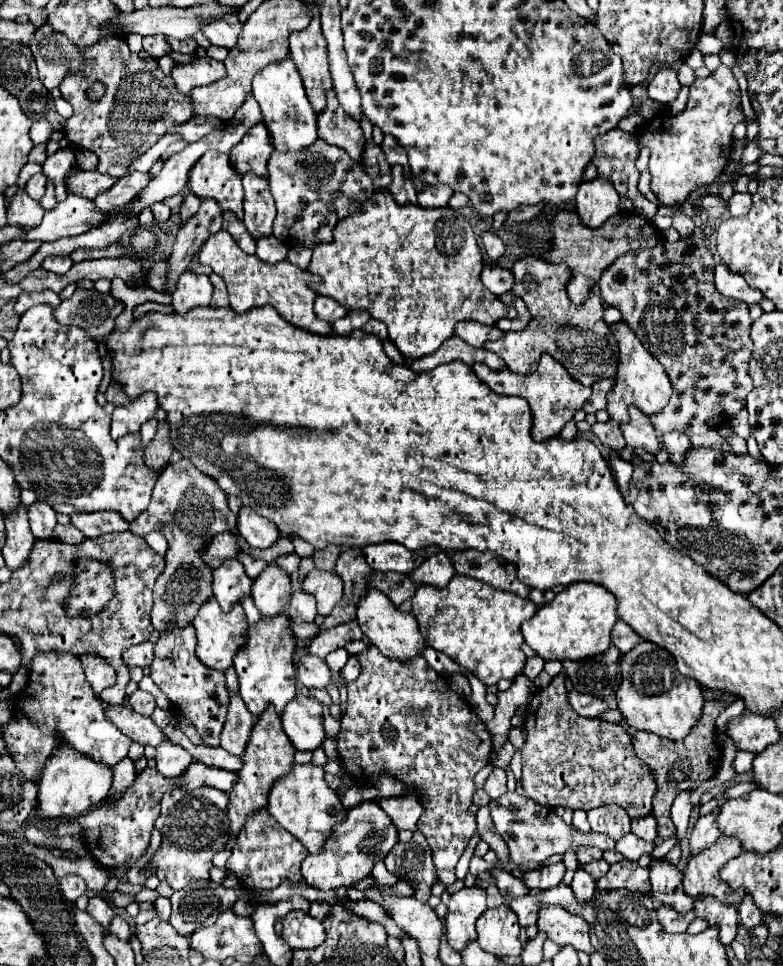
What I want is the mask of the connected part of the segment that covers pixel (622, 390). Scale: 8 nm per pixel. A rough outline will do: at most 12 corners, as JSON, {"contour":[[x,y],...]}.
{"contour":[[610,324],[620,344],[608,414],[628,422],[628,406],[648,416],[672,394],[664,366],[628,324]]}

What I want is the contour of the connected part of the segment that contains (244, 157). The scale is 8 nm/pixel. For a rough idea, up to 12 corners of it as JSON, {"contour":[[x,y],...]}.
{"contour":[[256,124],[232,148],[232,166],[266,176],[272,140]]}

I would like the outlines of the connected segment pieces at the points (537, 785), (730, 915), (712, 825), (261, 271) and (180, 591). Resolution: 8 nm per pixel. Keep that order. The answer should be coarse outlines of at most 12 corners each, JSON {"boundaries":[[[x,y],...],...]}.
{"boundaries":[[[564,674],[524,714],[524,794],[652,812],[620,724],[578,716]],[[712,896],[694,900],[696,916],[718,926],[722,944],[734,940],[738,910]],[[724,792],[716,796],[718,806],[700,816],[692,836],[690,854],[714,844],[720,836],[716,812],[728,802]],[[224,230],[198,258],[224,278],[232,310],[272,304],[314,334],[316,282],[288,260],[264,264]],[[170,462],[136,536],[168,540],[152,626],[188,626],[212,596],[198,550],[236,528],[220,486]]]}

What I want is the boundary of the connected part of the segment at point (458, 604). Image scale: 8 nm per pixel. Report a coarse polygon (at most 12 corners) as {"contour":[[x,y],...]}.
{"contour":[[460,574],[410,598],[426,644],[486,686],[526,656],[530,598]]}

